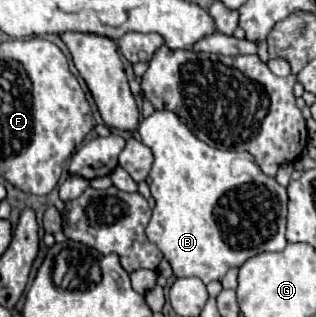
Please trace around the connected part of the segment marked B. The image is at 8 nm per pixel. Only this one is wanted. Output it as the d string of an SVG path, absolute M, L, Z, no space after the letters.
M158 110L150 118L144 118L138 132L142 142L154 152L150 190L156 206L146 228L146 236L160 248L176 276L196 276L208 284L212 280L222 280L230 268L240 268L248 258L260 252L276 252L286 246L286 188L274 178L262 174L248 152L218 150L204 144L170 110Z

